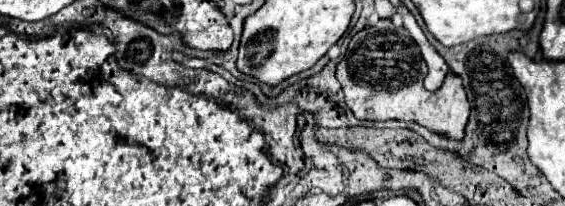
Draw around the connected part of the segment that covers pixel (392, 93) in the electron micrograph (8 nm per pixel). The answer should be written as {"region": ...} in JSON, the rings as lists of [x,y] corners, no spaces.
{"region":[[[379,20],[379,24],[357,32],[347,46],[345,58],[337,64],[337,80],[343,86],[345,102],[355,118],[371,122],[417,122],[435,134],[463,140],[465,124],[469,120],[469,102],[461,78],[449,74],[437,92],[427,92],[423,88],[423,78],[425,60],[421,58],[415,40],[405,28],[395,26],[391,20]]]}

